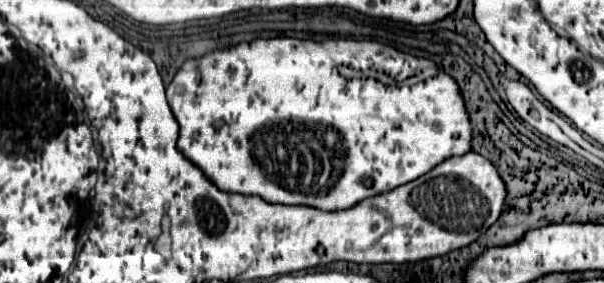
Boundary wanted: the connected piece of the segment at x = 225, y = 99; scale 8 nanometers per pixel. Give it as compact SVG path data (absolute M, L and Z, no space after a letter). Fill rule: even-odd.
M278 35L274 38L256 38L252 42L242 42L224 50L214 50L200 58L186 60L176 72L170 86L166 88L166 98L172 108L174 118L180 124L178 150L184 154L184 158L188 158L194 166L198 166L204 172L204 176L222 192L260 196L262 200L272 202L272 204L310 206L310 208L318 208L326 212L348 210L366 198L384 194L386 190L394 190L406 182L412 182L414 178L420 178L422 174L428 174L434 166L442 164L446 158L462 156L470 152L472 128L470 128L468 110L466 110L466 104L464 104L464 98L460 94L456 80L448 76L446 72L442 72L432 60L404 54L392 46L370 39L333 37L328 38L326 42L314 42L310 39L302 40ZM340 66L348 66L356 74L340 74L338 72Z

